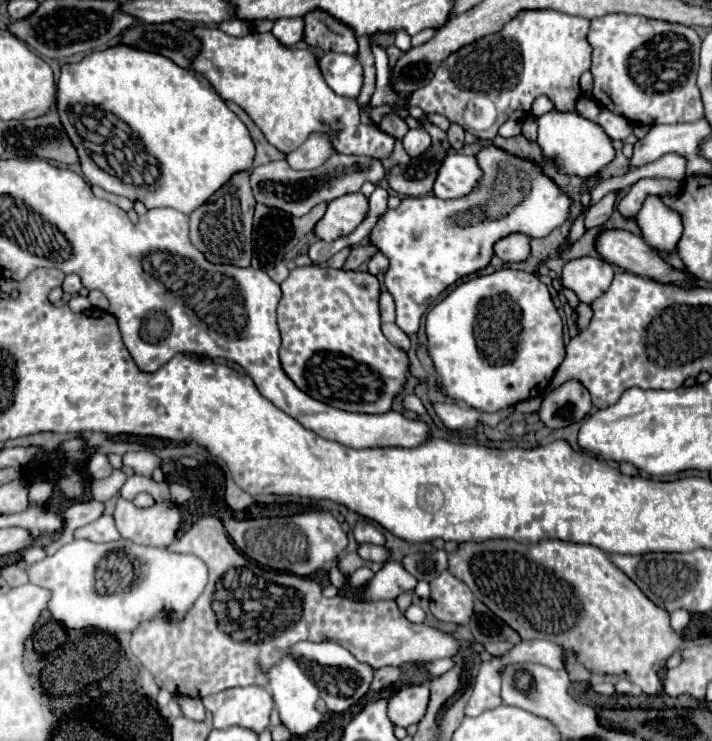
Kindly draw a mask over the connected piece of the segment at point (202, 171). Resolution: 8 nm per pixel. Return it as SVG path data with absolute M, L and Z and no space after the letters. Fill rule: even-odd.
M125 45L109 47L85 57L81 63L65 65L57 85L57 113L77 149L85 179L109 193L141 201L147 209L173 207L189 215L221 189L233 173L249 171L255 157L247 127L213 89L167 57ZM119 119L131 127L137 137L135 143L125 143L125 127L119 127Z

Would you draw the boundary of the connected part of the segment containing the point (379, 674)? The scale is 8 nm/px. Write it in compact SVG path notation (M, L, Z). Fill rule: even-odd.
M381 667L375 671L373 681L371 681L371 689L379 691L391 683L395 683L399 679L399 667Z

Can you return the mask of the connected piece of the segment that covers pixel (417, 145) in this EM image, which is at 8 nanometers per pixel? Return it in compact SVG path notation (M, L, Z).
M409 129L409 133L403 137L403 147L409 153L409 157L419 157L421 153L427 151L431 145L431 137L427 131L421 129Z

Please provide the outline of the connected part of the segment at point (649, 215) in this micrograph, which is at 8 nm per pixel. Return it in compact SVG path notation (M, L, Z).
M649 195L637 215L637 225L641 227L643 239L659 251L675 251L675 243L683 233L681 217L667 209L657 195Z

